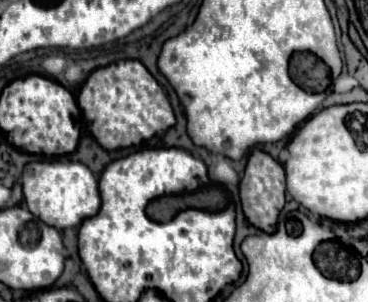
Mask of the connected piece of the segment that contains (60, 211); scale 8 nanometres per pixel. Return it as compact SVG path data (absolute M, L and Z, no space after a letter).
M68 159L31 161L21 175L23 195L27 209L43 223L63 231L67 227L79 227L85 219L93 217L101 207L97 189L97 177L79 161Z

